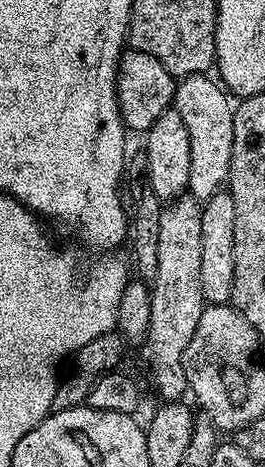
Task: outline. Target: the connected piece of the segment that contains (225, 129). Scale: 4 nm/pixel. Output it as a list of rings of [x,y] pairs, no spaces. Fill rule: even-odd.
[[[205,73],[181,79],[174,87],[172,103],[172,108],[178,113],[180,120],[184,120],[184,125],[188,128],[188,140],[192,143],[188,194],[189,197],[199,200],[216,196],[227,185],[234,143],[234,106],[231,95],[210,77],[209,73]]]

